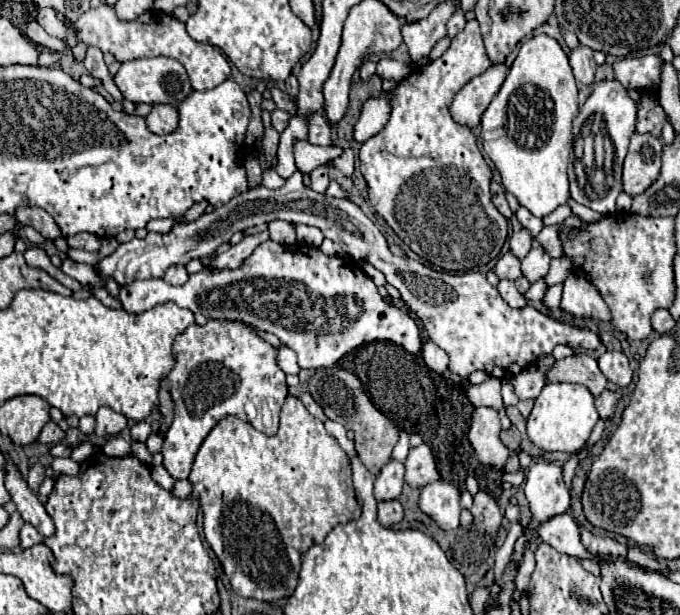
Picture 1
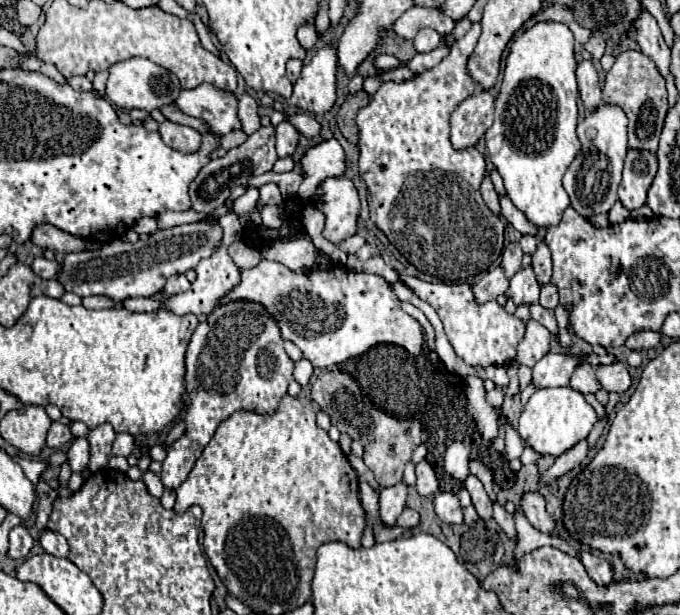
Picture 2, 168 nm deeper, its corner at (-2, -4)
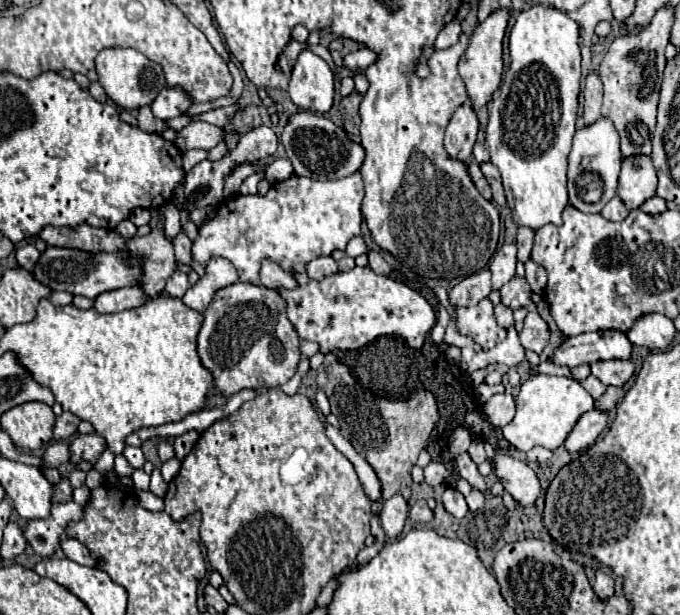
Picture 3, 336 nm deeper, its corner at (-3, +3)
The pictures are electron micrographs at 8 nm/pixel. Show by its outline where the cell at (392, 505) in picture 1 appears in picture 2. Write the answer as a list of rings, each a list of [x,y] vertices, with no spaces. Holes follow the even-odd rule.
[[[403,508],[403,512],[401,512],[401,516],[397,518],[395,526],[413,528],[413,526],[417,526],[417,522],[419,522],[419,514],[417,514],[415,510],[411,510],[411,508]]]

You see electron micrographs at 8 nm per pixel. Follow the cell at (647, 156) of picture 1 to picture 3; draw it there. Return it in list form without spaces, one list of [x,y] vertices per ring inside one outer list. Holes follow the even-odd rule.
[[[634,155],[622,161],[622,173],[618,183],[618,197],[628,209],[640,207],[644,201],[656,195],[656,173],[650,157]]]

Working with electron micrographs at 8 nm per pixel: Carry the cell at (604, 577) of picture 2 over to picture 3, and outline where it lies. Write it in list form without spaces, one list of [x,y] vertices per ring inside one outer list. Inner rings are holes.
[[[586,567],[586,575],[588,575],[588,581],[590,581],[594,593],[600,599],[608,599],[608,597],[614,595],[614,579],[612,579],[612,575],[608,575],[602,569],[594,569],[594,567]]]

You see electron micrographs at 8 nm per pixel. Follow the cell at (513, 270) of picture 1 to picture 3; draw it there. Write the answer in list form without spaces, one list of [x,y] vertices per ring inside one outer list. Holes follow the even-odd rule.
[[[484,269],[480,273],[474,273],[466,279],[462,279],[458,285],[452,287],[452,293],[448,293],[448,299],[454,307],[470,307],[470,305],[478,305],[482,299],[488,297],[488,293],[492,291],[490,285],[490,271]]]

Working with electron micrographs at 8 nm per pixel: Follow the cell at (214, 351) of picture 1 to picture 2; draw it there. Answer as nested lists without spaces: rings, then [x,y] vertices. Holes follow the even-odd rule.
[[[231,302],[231,304],[215,308],[207,316],[207,320],[195,328],[191,342],[187,346],[185,366],[187,366],[185,392],[189,402],[185,412],[185,434],[167,448],[167,458],[161,470],[161,480],[165,488],[171,488],[171,490],[179,488],[187,480],[193,464],[197,462],[197,458],[201,456],[209,440],[213,438],[213,432],[217,430],[217,426],[225,422],[233,412],[245,410],[245,412],[257,412],[263,416],[277,412],[277,404],[287,394],[287,386],[289,386],[289,380],[293,378],[295,364],[283,350],[283,338],[279,334],[275,320],[263,310],[261,304]]]

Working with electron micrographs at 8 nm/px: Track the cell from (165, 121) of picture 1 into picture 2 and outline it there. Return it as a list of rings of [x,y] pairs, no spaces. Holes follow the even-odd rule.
[[[169,120],[159,124],[159,134],[167,146],[181,152],[195,152],[201,144],[201,134],[197,130],[169,122]]]

